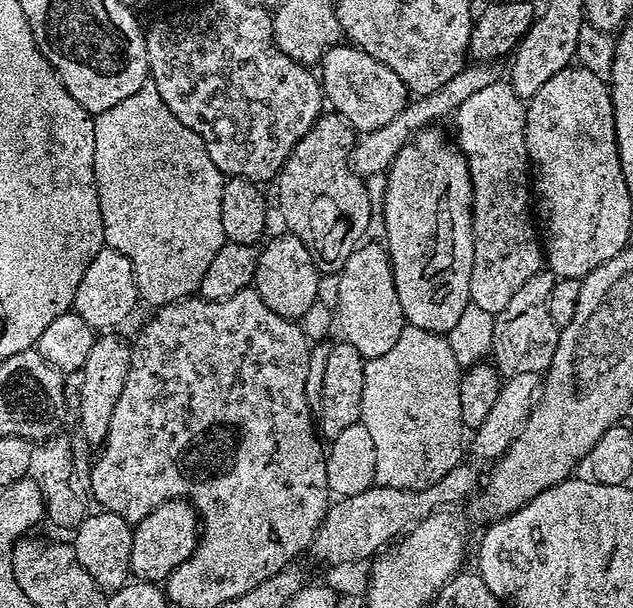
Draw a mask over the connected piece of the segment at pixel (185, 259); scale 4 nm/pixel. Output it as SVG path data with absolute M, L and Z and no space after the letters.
M146 82L132 97L124 97L120 105L112 105L104 113L100 113L94 119L94 153L93 153L94 181L98 187L98 204L101 209L102 228L105 235L105 246L124 253L133 263L134 279L137 282L139 298L149 301L152 307L159 307L164 304L178 302L197 292L201 280L208 265L212 263L214 255L227 242L226 234L223 231L223 221L220 218L220 201L223 197L223 185L225 176L212 164L207 149L204 148L203 139L192 129L184 126L173 113L168 109L155 89L153 82Z

